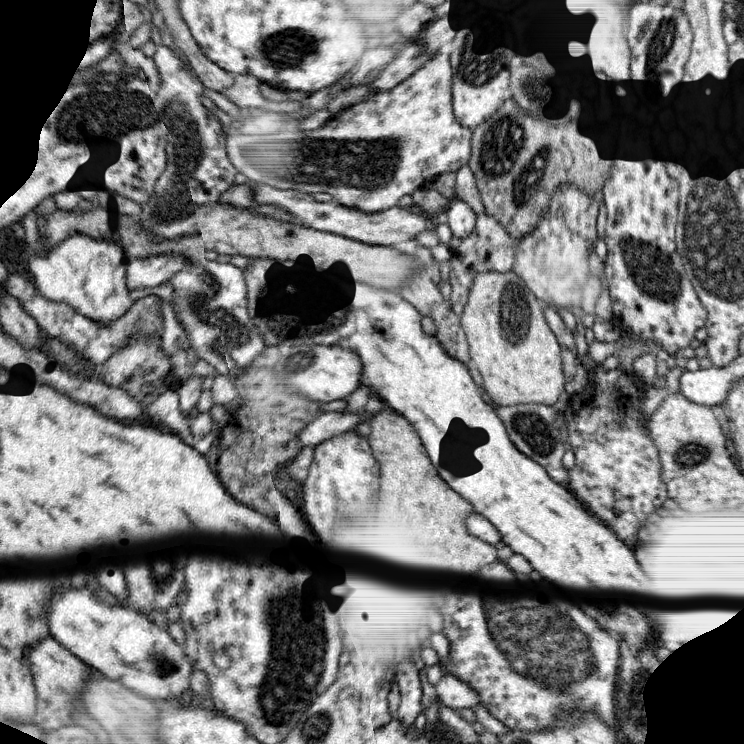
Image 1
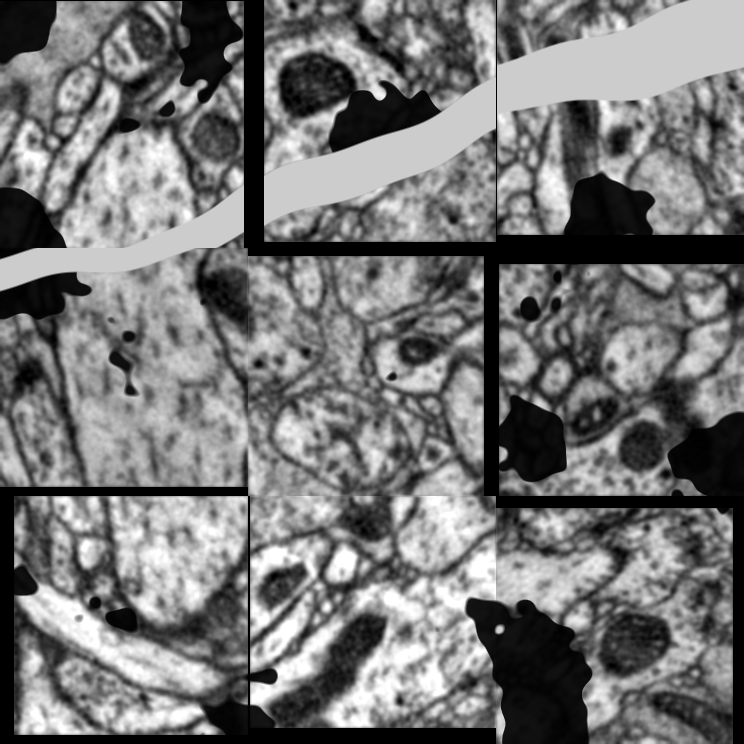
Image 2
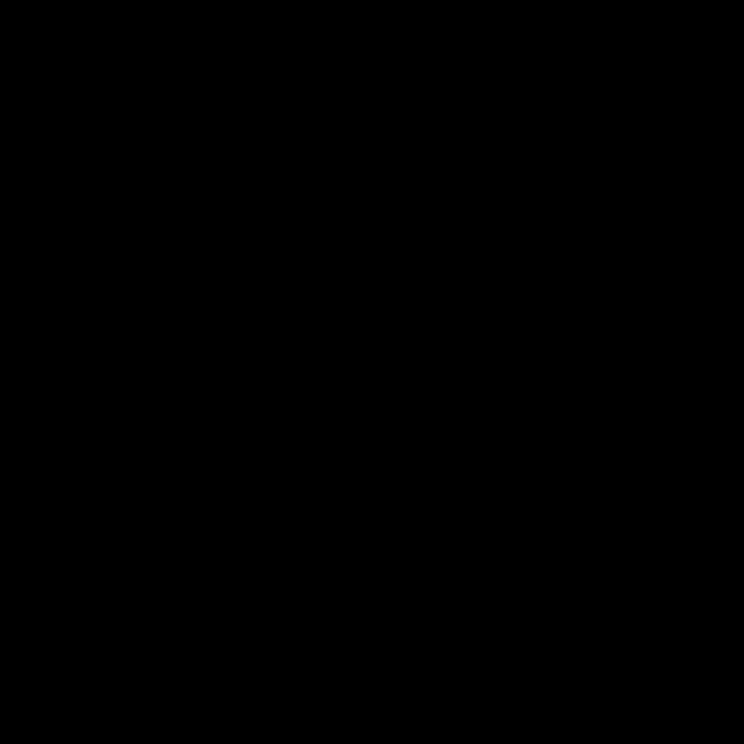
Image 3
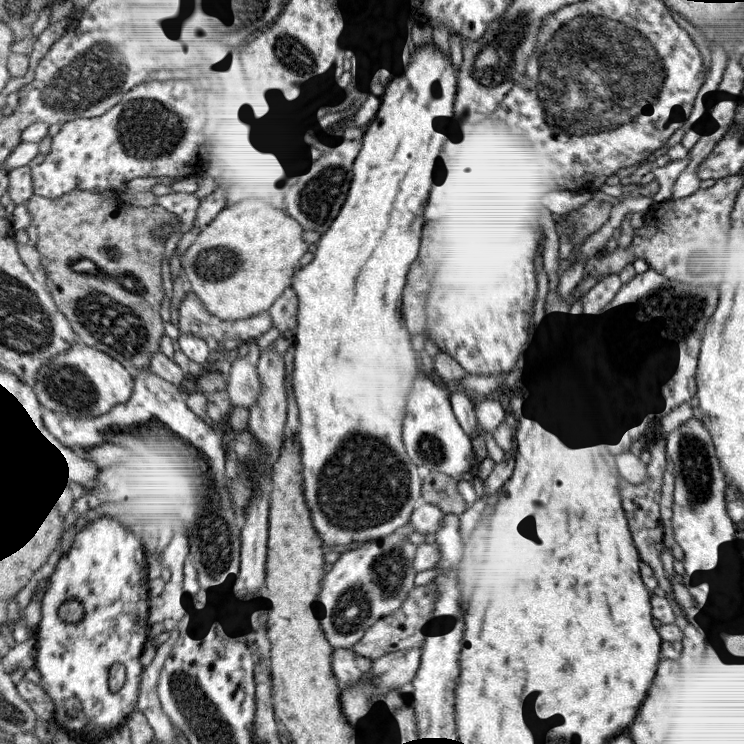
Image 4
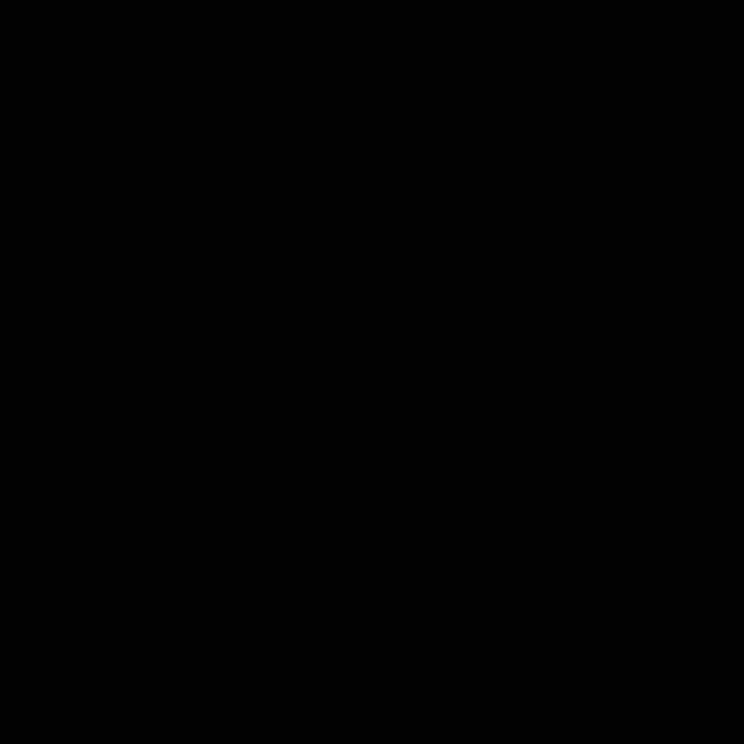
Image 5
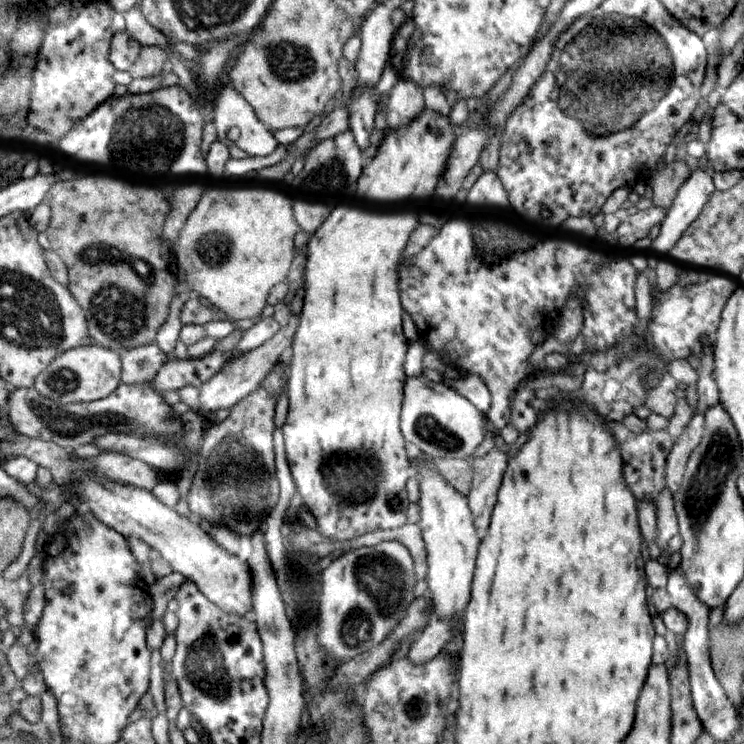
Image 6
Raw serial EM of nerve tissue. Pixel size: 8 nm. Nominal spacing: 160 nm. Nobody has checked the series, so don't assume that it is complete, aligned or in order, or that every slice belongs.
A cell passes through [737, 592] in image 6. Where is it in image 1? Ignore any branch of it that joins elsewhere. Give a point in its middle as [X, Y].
[60, 679]

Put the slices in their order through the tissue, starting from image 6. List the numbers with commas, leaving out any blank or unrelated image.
6, 4, 1, 2

